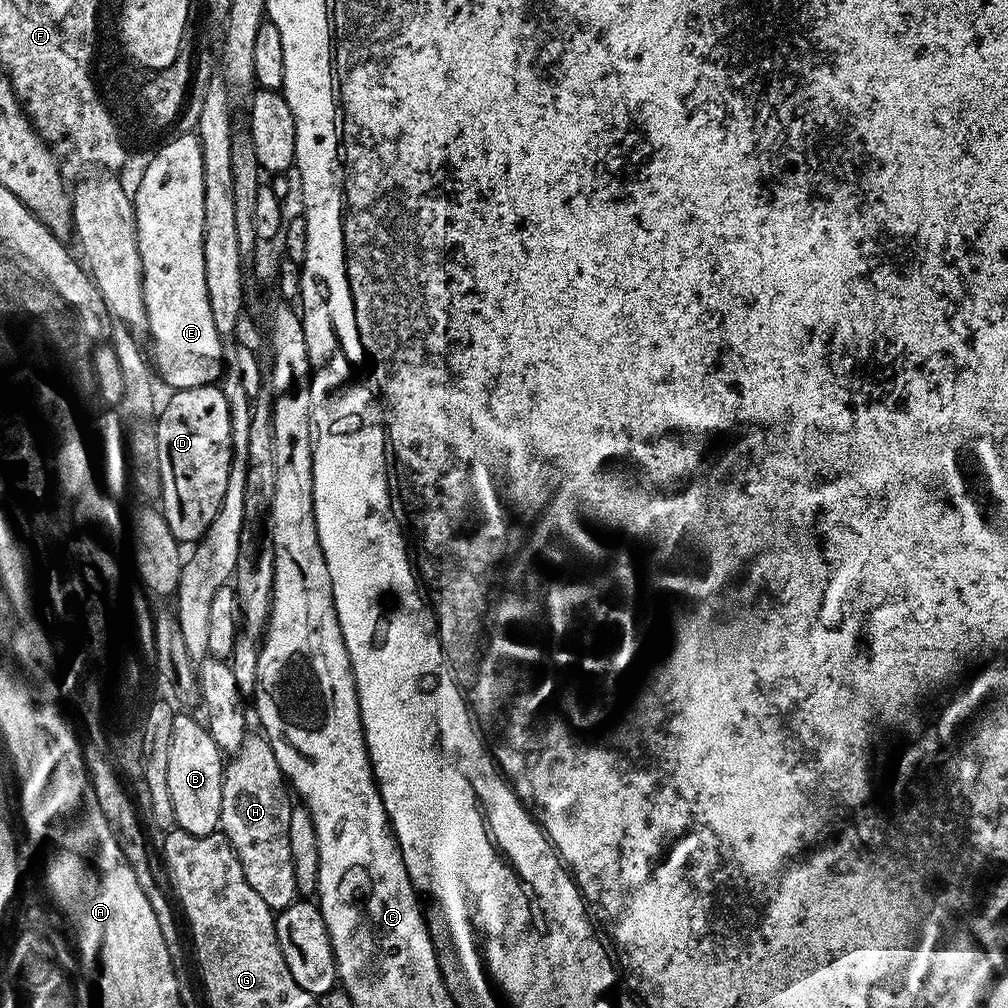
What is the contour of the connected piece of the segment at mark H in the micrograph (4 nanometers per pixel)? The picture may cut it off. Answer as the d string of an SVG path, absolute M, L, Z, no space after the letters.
M245 735L240 749L224 765L219 831L230 842L238 862L242 862L246 882L254 886L266 906L279 910L298 898L294 858L290 858L290 814L294 800L270 742L263 735L252 735Z

